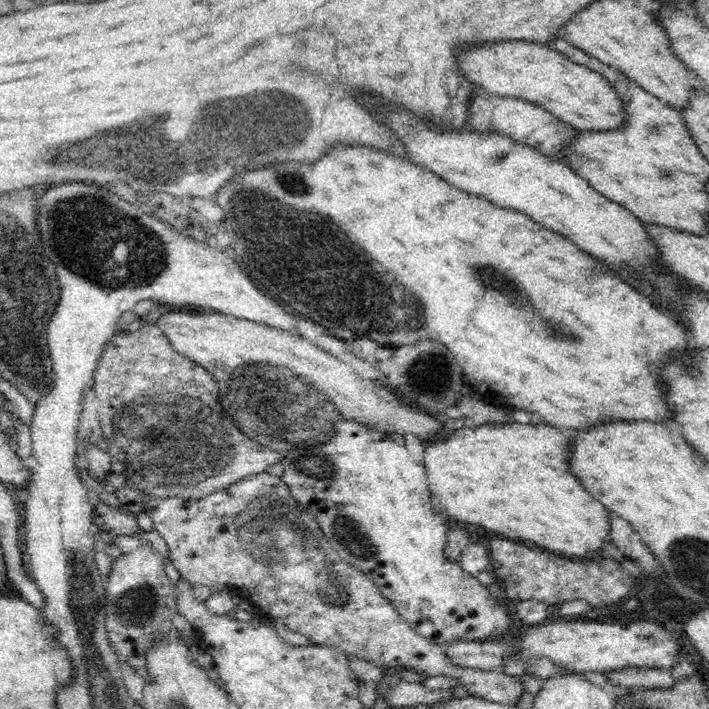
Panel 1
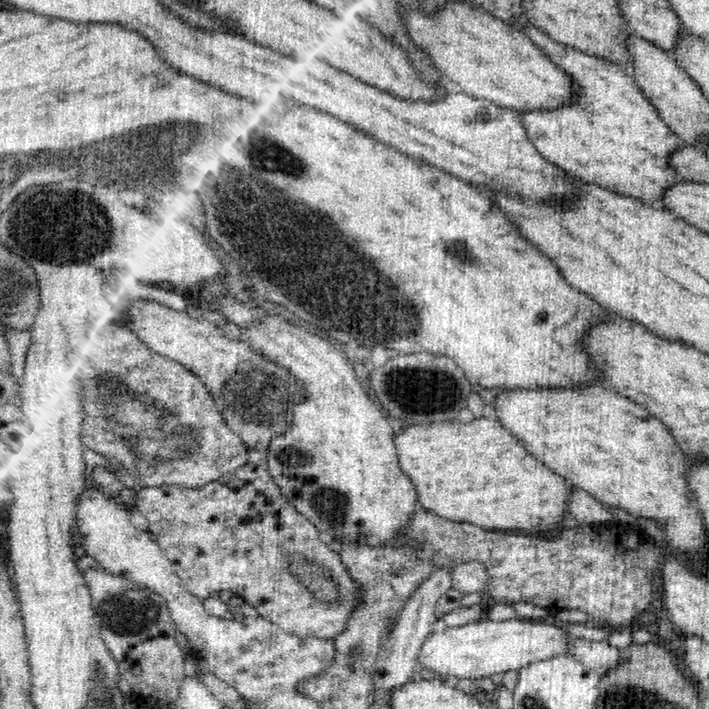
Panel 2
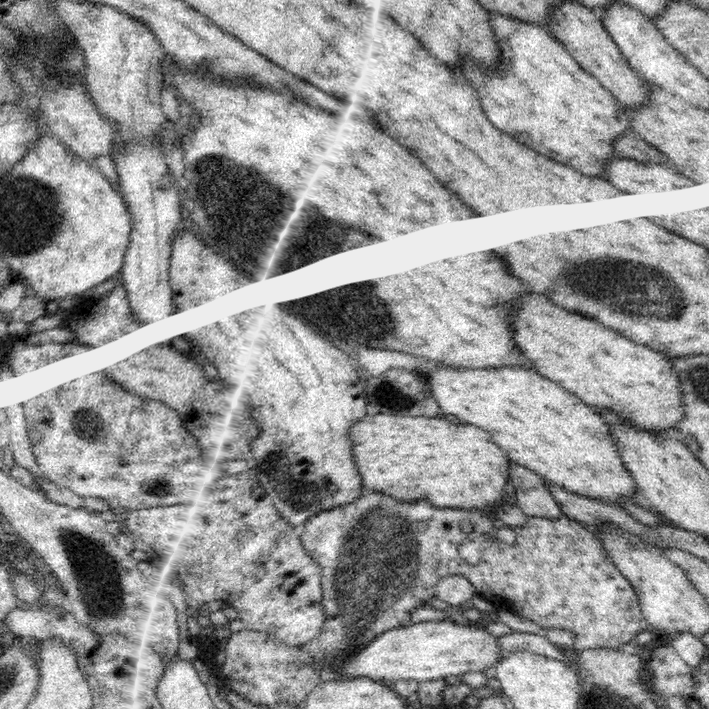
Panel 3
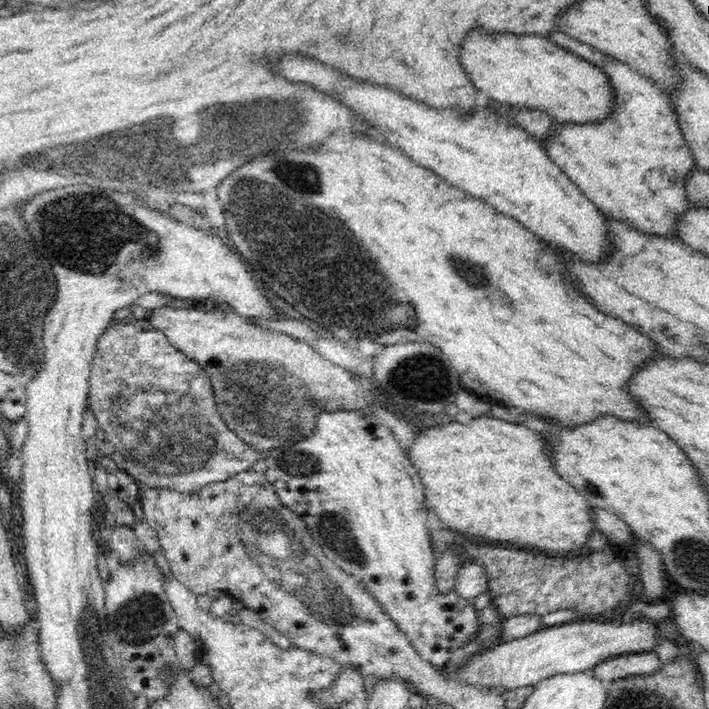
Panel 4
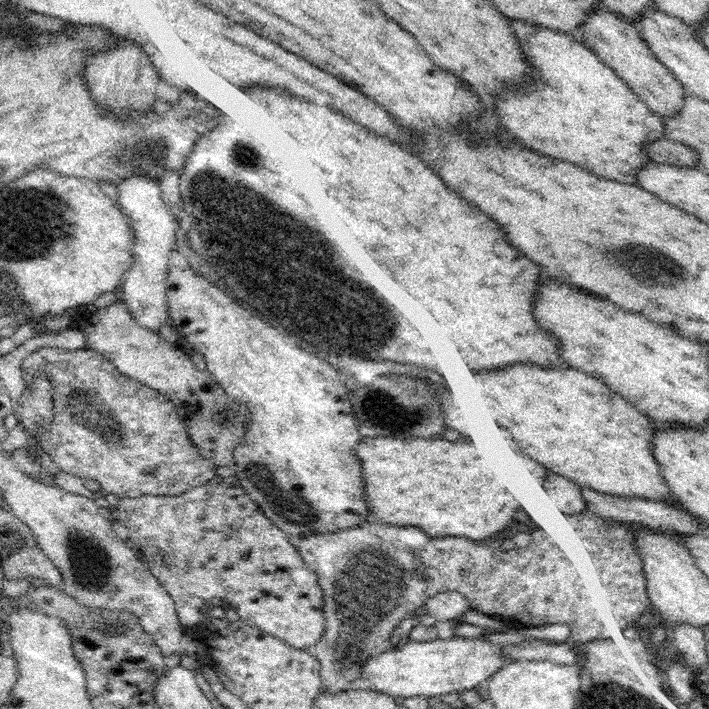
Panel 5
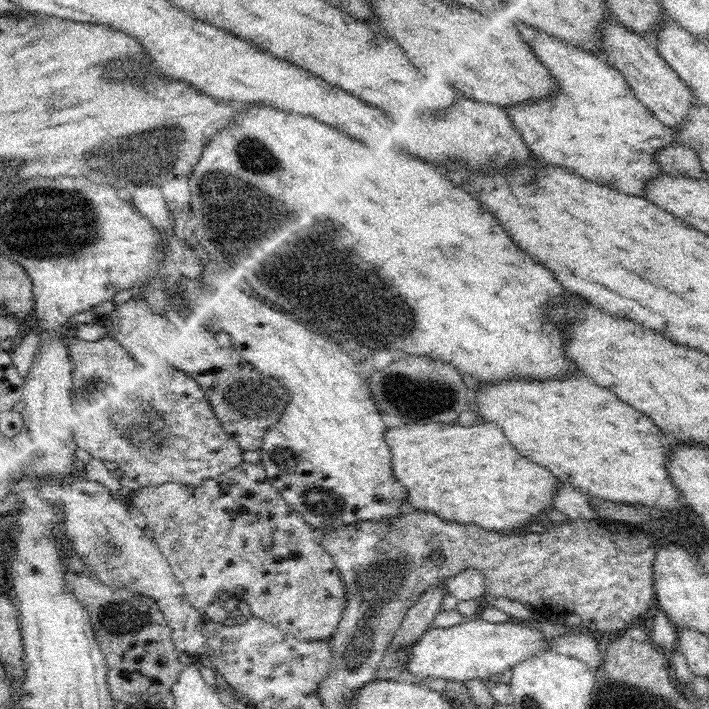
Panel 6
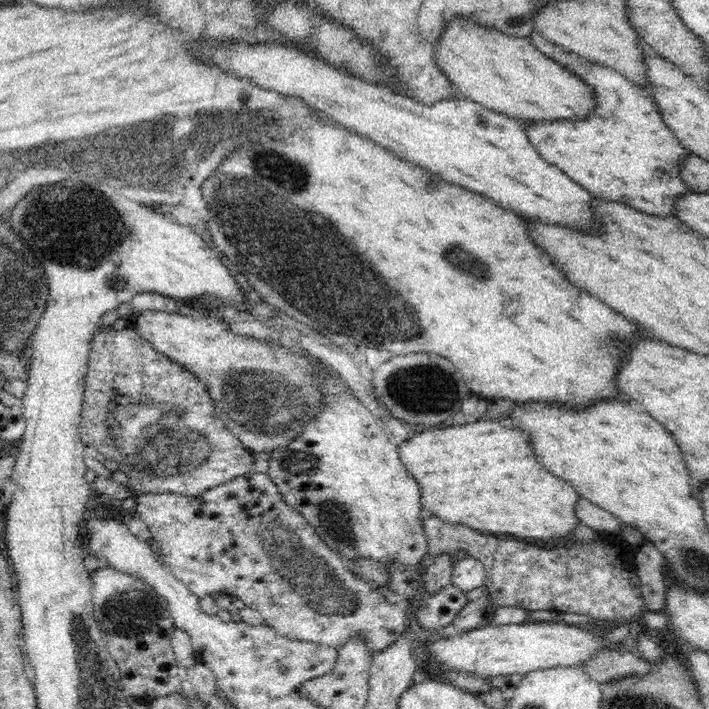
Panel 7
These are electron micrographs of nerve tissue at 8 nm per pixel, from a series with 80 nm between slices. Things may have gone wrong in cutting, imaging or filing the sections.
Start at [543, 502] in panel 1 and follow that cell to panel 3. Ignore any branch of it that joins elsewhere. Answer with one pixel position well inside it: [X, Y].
[414, 457]

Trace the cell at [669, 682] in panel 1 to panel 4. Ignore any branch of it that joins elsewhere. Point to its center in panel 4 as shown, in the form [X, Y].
[643, 664]

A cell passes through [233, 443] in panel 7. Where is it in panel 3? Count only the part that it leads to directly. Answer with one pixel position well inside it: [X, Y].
[99, 445]

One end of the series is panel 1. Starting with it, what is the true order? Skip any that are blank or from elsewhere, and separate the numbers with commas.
1, 4, 7, 2, 6, 5, 3

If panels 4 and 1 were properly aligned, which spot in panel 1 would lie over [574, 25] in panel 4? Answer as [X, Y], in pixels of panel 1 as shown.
[564, 32]

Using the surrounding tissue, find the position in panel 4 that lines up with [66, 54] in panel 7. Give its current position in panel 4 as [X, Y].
[64, 60]

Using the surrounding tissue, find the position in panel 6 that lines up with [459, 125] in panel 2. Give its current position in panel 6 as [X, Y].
[460, 126]

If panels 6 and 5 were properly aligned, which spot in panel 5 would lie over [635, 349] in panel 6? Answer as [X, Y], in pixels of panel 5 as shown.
[643, 343]

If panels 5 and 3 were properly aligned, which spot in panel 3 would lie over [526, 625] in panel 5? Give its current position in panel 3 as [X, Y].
[537, 620]

